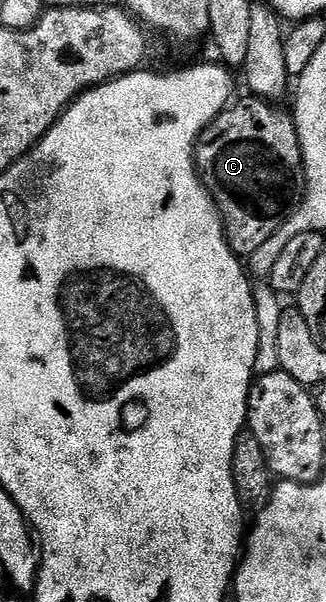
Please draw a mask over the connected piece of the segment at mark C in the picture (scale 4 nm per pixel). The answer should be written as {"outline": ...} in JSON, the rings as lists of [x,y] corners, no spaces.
{"outline":[[[251,98],[248,104],[232,103],[215,121],[205,129],[199,136],[198,142],[195,144],[195,166],[199,170],[199,175],[207,191],[211,193],[211,197],[215,200],[215,207],[219,209],[220,216],[223,217],[223,227],[227,234],[227,240],[231,244],[231,249],[235,251],[235,255],[240,258],[246,258],[253,254],[253,250],[257,250],[264,244],[269,242],[269,238],[273,238],[273,234],[277,234],[277,230],[286,220],[288,220],[299,203],[303,200],[303,191],[307,188],[307,175],[303,169],[303,151],[301,150],[301,142],[297,134],[297,126],[295,125],[294,115],[290,111],[282,112],[279,106],[274,103]]]}

